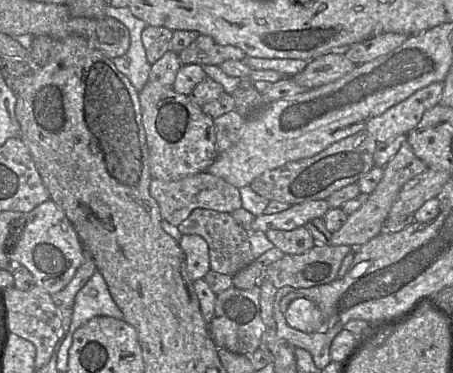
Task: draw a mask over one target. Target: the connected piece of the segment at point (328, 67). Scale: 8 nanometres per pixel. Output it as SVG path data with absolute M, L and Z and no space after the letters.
M328 53L312 59L305 69L292 77L298 85L313 89L331 83L350 73L357 65L349 60L343 53Z

